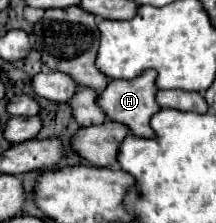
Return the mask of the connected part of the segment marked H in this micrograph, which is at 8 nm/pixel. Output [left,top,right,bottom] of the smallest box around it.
[99,70,161,138]

